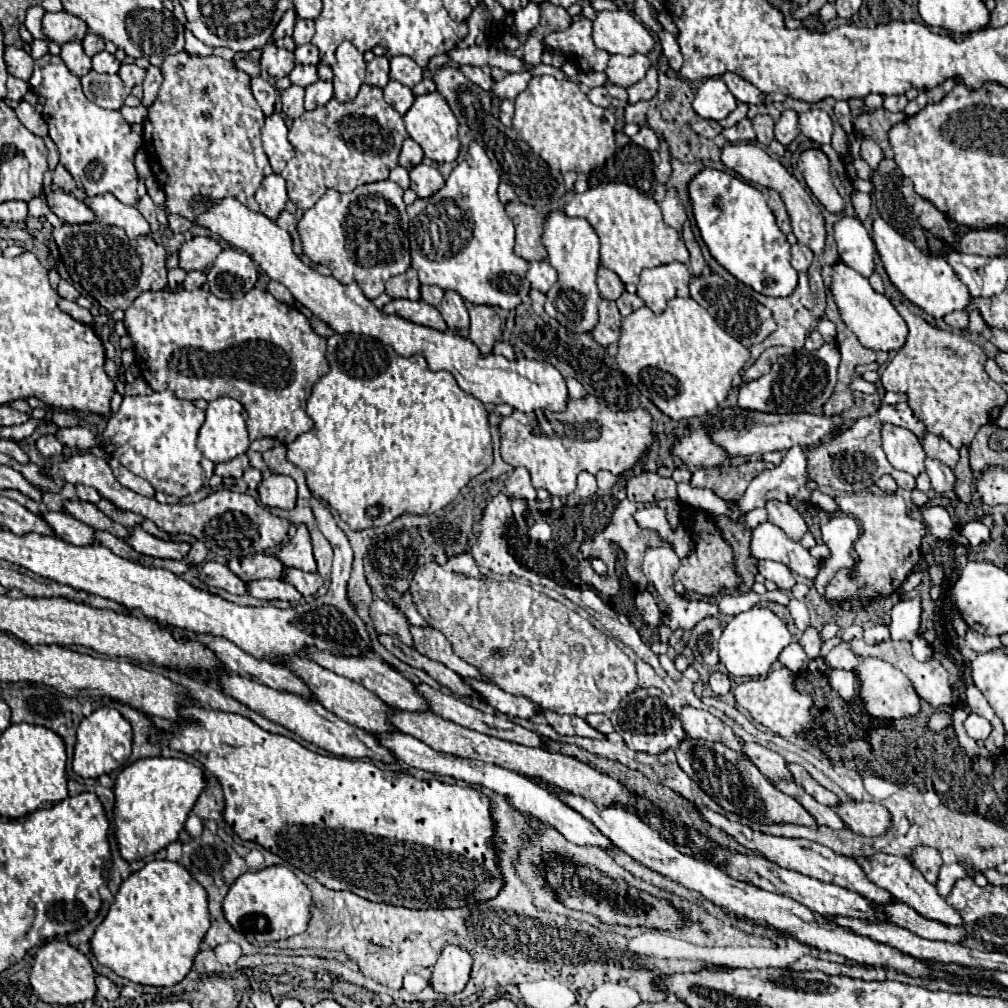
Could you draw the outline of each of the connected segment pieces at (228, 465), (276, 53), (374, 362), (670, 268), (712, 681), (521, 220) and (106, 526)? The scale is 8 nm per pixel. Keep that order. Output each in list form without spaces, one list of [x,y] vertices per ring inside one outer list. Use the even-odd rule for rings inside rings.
[[[241,454],[241,456],[237,456],[237,458],[229,460],[229,462],[217,464],[217,466],[215,466],[215,474],[223,476],[223,478],[227,478],[227,476],[231,476],[231,478],[239,478],[247,468],[249,468],[249,460],[247,460],[245,454]]]
[[[267,44],[263,48],[263,56],[259,60],[259,66],[261,66],[261,70],[265,70],[275,80],[283,78],[283,76],[289,76],[289,72],[295,66],[293,52],[277,48],[275,44]]]
[[[361,334],[329,336],[327,338],[327,362],[329,362],[331,370],[315,382],[313,392],[307,400],[307,414],[313,418],[315,426],[309,432],[297,436],[293,442],[287,444],[287,460],[305,472],[305,480],[307,480],[311,494],[315,498],[323,498],[325,502],[329,502],[329,506],[337,510],[341,520],[345,520],[351,530],[387,526],[391,520],[395,520],[397,516],[407,514],[407,512],[409,514],[433,514],[433,512],[445,508],[449,502],[453,502],[455,496],[459,494],[459,490],[465,488],[471,478],[475,478],[477,474],[481,474],[483,470],[487,470],[493,464],[493,446],[491,446],[491,432],[489,432],[489,422],[487,422],[489,412],[483,406],[483,402],[479,402],[475,396],[463,392],[457,386],[453,374],[431,372],[427,368],[427,362],[423,356],[403,358],[391,346],[379,342],[371,336],[361,336]]]
[[[681,262],[663,264],[657,268],[645,268],[639,276],[637,296],[655,312],[661,314],[667,308],[667,302],[675,296],[689,298],[691,272]]]
[[[713,672],[711,676],[709,676],[709,688],[717,694],[717,696],[723,696],[723,694],[727,694],[729,692],[729,676],[727,674],[723,674],[723,672]]]
[[[509,202],[505,206],[505,212],[515,224],[515,232],[517,232],[515,254],[527,262],[547,260],[547,250],[541,242],[545,216],[539,214],[533,206],[527,206],[521,202]]]
[[[65,502],[65,512],[71,514],[73,518],[81,520],[83,524],[95,528],[95,530],[105,530],[105,532],[111,532],[113,536],[117,538],[123,538],[127,540],[129,538],[129,530],[117,522],[113,522],[111,518],[107,518],[95,504],[89,504],[89,502]]]

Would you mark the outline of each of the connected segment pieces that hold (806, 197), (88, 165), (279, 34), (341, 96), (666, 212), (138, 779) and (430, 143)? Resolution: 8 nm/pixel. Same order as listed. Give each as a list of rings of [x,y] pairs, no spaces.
[[[727,144],[723,148],[723,164],[731,170],[735,170],[739,176],[743,176],[745,180],[765,186],[765,188],[773,188],[781,194],[781,200],[785,202],[789,220],[791,220],[791,228],[793,234],[797,238],[799,244],[805,244],[813,250],[813,254],[821,254],[825,250],[825,218],[819,210],[819,206],[811,200],[811,194],[805,192],[805,188],[783,168],[781,162],[773,160],[763,148],[759,148],[757,144]]]
[[[45,54],[35,60],[29,86],[35,94],[45,98],[43,118],[49,126],[49,136],[59,148],[59,162],[75,178],[77,186],[89,198],[113,194],[119,202],[135,206],[137,202],[137,172],[133,154],[141,146],[141,136],[131,130],[119,110],[105,110],[89,102],[81,90],[79,78],[73,76],[59,56]]]
[[[287,10],[281,18],[281,22],[277,24],[275,32],[273,32],[273,40],[279,40],[279,38],[285,38],[285,36],[291,36],[293,34],[293,26],[295,26],[295,12],[293,10]]]
[[[343,42],[337,48],[337,66],[333,70],[333,88],[339,102],[349,102],[357,96],[365,80],[365,60],[363,54],[349,42]]]
[[[667,190],[667,196],[665,196],[665,200],[661,202],[661,212],[663,212],[665,224],[669,224],[669,226],[675,228],[677,232],[681,232],[683,222],[687,220],[687,216],[685,216],[683,204],[679,202],[675,190]]]
[[[143,758],[125,766],[115,778],[115,838],[117,848],[127,862],[157,854],[169,842],[179,838],[189,810],[205,788],[201,768],[181,758]]]
[[[439,92],[417,96],[413,106],[409,108],[409,112],[403,116],[403,122],[405,122],[409,138],[413,138],[421,146],[421,150],[427,158],[431,158],[433,162],[455,162],[457,160],[459,148],[461,148],[461,144],[457,140],[459,122],[455,118],[455,114],[451,112],[447,100]]]

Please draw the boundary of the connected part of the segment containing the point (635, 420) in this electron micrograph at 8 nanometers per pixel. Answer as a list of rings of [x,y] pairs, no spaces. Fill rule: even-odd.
[[[593,396],[569,400],[567,410],[561,414],[539,412],[537,416],[515,410],[501,420],[499,432],[501,458],[511,466],[527,468],[535,488],[545,488],[551,496],[559,498],[565,498],[575,490],[577,474],[583,470],[591,474],[609,470],[615,476],[621,476],[653,442],[651,416],[643,408],[613,412]]]

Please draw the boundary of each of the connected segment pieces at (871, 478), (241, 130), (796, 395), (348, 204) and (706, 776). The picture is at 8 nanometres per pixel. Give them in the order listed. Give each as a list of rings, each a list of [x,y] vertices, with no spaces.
[[[907,402],[881,406],[873,414],[855,420],[847,430],[843,430],[833,440],[827,440],[827,442],[815,446],[809,452],[809,466],[807,466],[809,478],[817,486],[829,486],[833,490],[859,494],[859,492],[865,492],[867,488],[871,488],[875,484],[875,480],[879,480],[883,474],[889,474],[889,476],[893,476],[893,480],[897,480],[899,488],[913,490],[915,478],[909,476],[907,472],[895,470],[889,464],[889,460],[881,448],[881,426],[883,424],[893,424],[893,426],[901,426],[901,428],[923,428],[921,420],[913,414],[913,410],[909,408]]]
[[[181,50],[181,52],[173,54],[173,56],[167,56],[165,62],[163,62],[163,66],[161,66],[161,70],[163,70],[165,80],[163,80],[159,92],[157,92],[155,102],[147,108],[149,114],[147,114],[145,122],[143,122],[143,150],[145,150],[147,158],[149,158],[151,172],[155,176],[155,180],[161,184],[161,188],[165,192],[165,212],[167,214],[177,214],[177,216],[183,216],[183,218],[195,222],[195,208],[193,206],[195,206],[195,200],[197,198],[207,200],[209,204],[211,202],[217,202],[217,200],[223,200],[223,198],[237,198],[243,206],[247,206],[249,210],[255,210],[257,212],[259,210],[259,204],[255,200],[255,190],[259,188],[259,184],[265,178],[265,174],[271,172],[271,168],[269,168],[269,160],[267,160],[267,156],[265,156],[265,152],[261,148],[261,128],[263,128],[265,116],[263,116],[257,100],[253,98],[251,78],[243,70],[235,68],[233,60],[223,60],[221,56],[213,56],[213,54],[211,56],[193,56],[193,54],[185,52],[185,50]]]
[[[823,344],[819,350],[795,350],[791,356],[779,358],[771,370],[741,386],[739,390],[739,406],[753,408],[759,412],[813,412],[817,414],[821,406],[829,400],[835,384],[837,384],[837,368],[841,362],[841,354],[835,344]]]
[[[381,180],[373,184],[357,186],[355,190],[341,194],[335,190],[327,190],[313,208],[309,208],[297,224],[303,252],[315,264],[327,266],[341,284],[357,282],[369,300],[377,298],[385,290],[385,282],[393,274],[403,274],[411,266],[409,258],[409,238],[407,238],[409,218],[407,206],[403,202],[403,188],[391,180]]]
[[[685,738],[685,744],[677,748],[677,760],[681,770],[701,786],[701,790],[715,800],[725,812],[739,814],[759,824],[799,824],[817,828],[815,818],[791,796],[777,790],[749,760],[733,752],[721,742]]]

